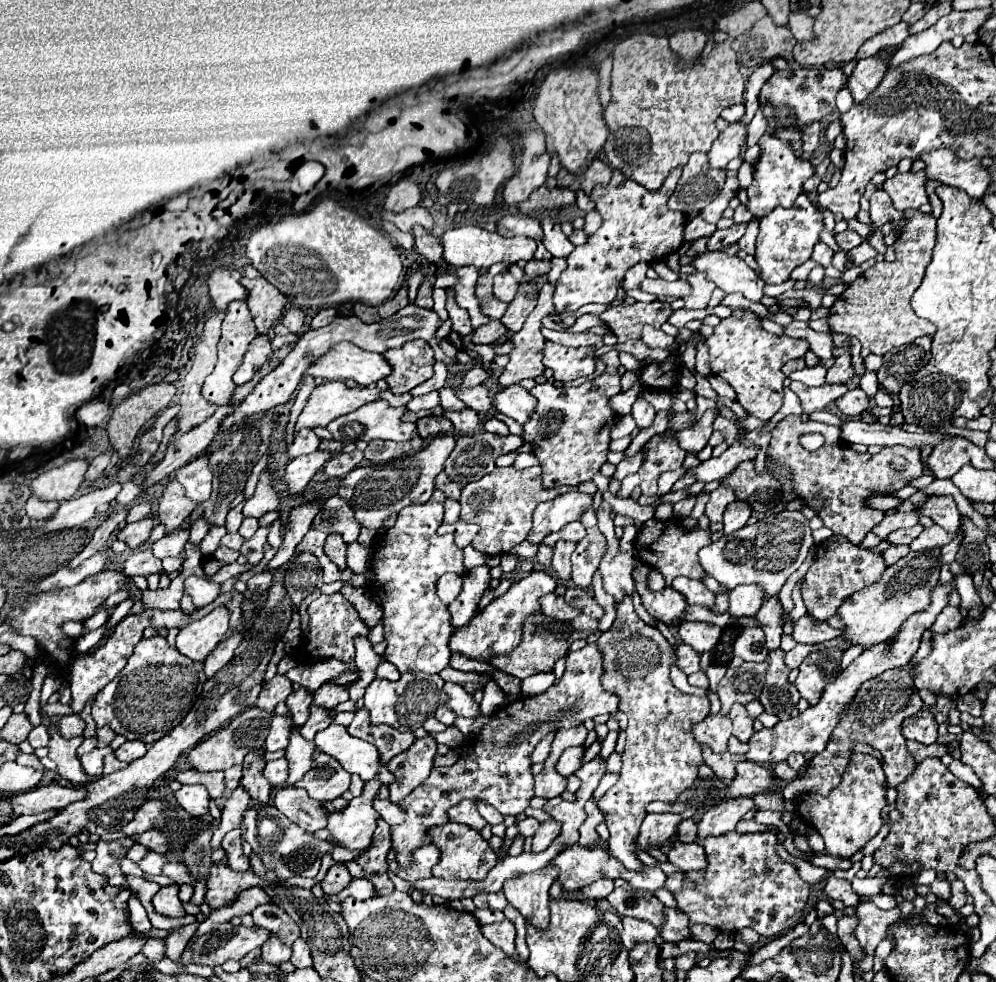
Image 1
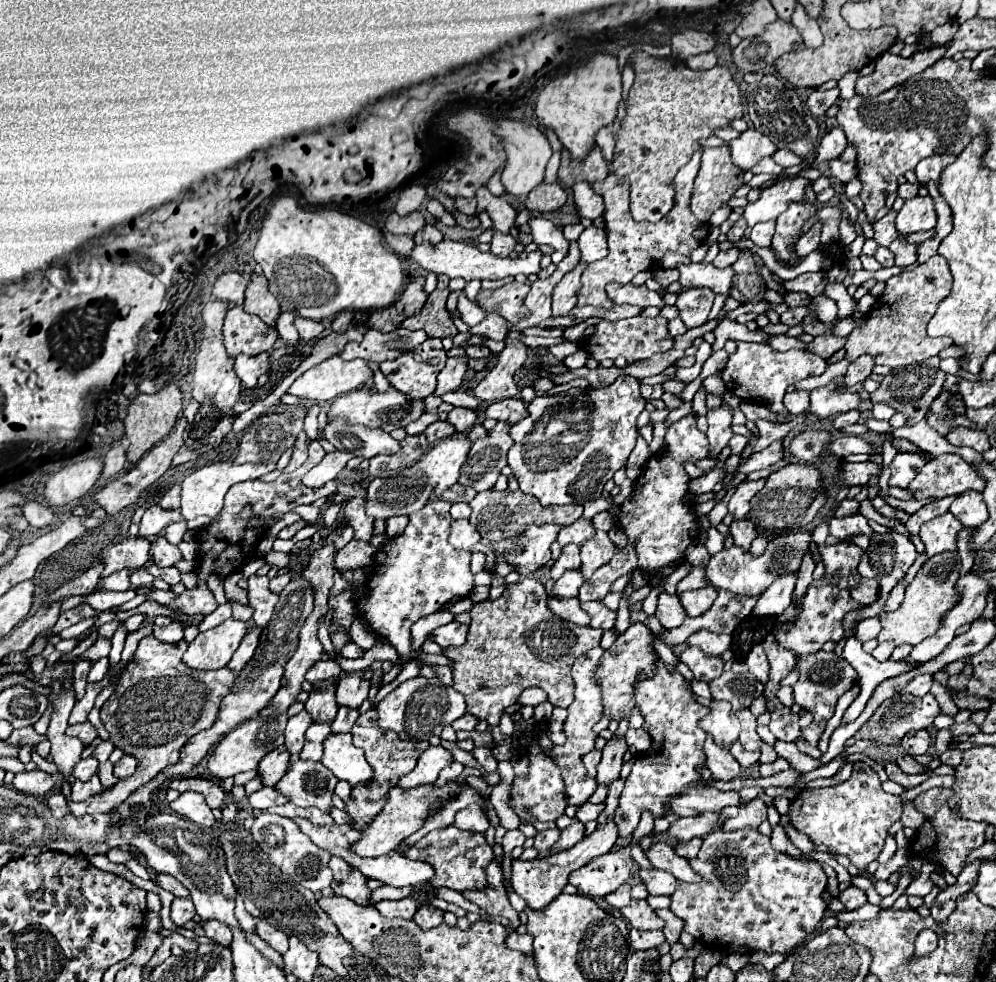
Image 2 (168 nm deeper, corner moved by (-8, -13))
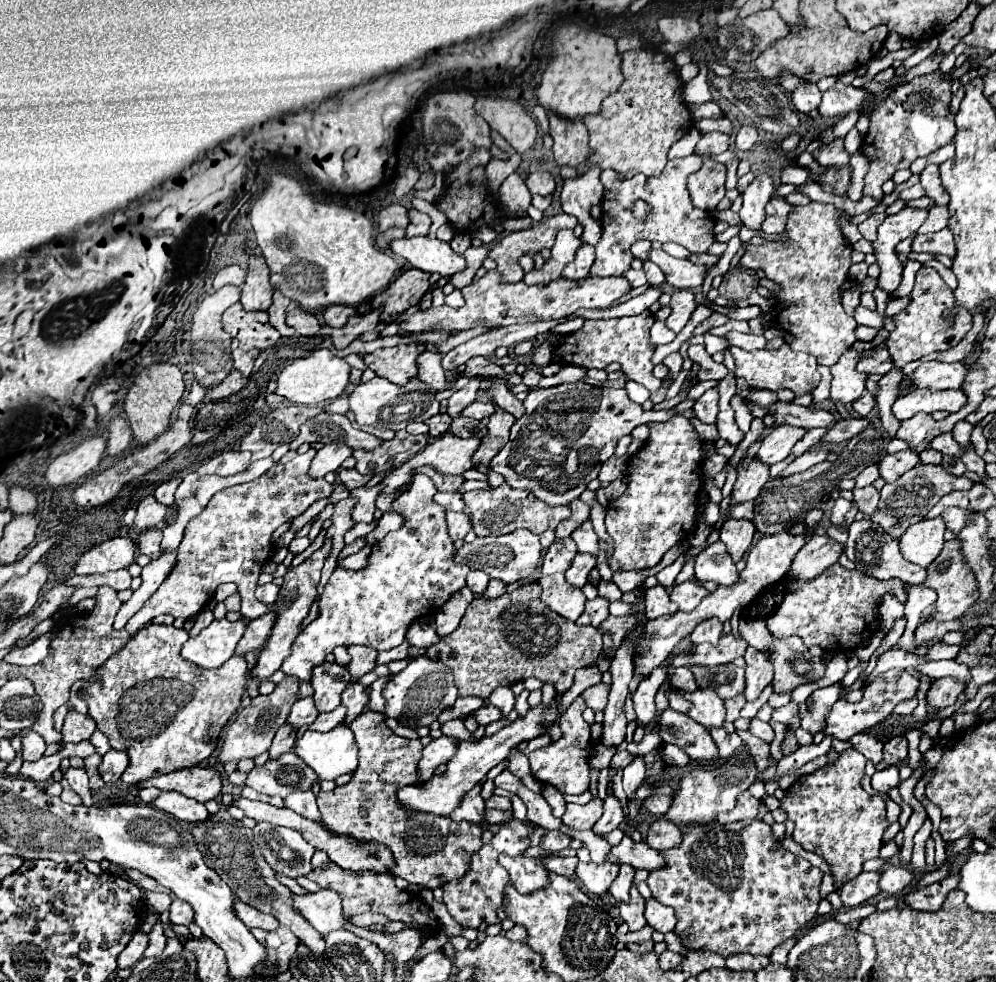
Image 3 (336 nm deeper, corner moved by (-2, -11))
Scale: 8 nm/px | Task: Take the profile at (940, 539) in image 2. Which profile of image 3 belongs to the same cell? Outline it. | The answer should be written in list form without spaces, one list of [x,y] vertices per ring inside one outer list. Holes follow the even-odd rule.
[[[924,518],[918,524],[908,526],[900,538],[900,552],[906,560],[928,568],[944,546],[944,522],[940,518]]]

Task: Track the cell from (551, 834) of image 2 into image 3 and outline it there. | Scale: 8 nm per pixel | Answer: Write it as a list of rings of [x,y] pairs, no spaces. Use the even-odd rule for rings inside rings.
[[[546,832],[546,836],[544,836],[544,840],[542,840],[542,848],[546,848],[546,850],[552,850],[552,852],[560,852],[560,850],[564,850],[564,848],[568,848],[568,844],[570,844],[570,836],[566,836],[566,834],[562,834],[562,832]]]

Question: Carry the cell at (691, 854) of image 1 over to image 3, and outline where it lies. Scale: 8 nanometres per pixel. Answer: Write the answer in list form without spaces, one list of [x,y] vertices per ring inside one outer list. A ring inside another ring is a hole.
[[[624,836],[618,846],[610,848],[606,862],[630,864],[636,870],[644,868],[652,872],[656,868],[662,868],[664,858],[658,854],[658,850],[652,850],[646,842],[634,842],[630,836]]]

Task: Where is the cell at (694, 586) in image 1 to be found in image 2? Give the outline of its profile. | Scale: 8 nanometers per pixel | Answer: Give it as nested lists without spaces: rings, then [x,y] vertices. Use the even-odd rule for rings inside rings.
[[[700,588],[700,590],[688,590],[680,594],[680,602],[688,616],[700,616],[708,612],[708,606],[716,600],[716,588]]]

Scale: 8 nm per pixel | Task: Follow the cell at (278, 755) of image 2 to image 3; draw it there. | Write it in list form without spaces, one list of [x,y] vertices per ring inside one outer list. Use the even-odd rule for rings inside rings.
[[[288,724],[280,726],[270,746],[270,758],[278,758],[280,754],[288,752],[294,746],[294,742],[296,742],[296,730],[288,728]]]

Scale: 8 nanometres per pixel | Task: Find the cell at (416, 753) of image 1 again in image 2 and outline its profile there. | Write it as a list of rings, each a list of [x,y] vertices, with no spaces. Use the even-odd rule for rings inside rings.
[[[430,746],[428,750],[422,752],[422,756],[418,758],[418,764],[412,772],[408,772],[406,776],[400,778],[398,786],[402,790],[412,790],[416,786],[424,786],[424,784],[434,784],[440,770],[452,764],[452,754],[450,750],[442,748],[442,746]]]

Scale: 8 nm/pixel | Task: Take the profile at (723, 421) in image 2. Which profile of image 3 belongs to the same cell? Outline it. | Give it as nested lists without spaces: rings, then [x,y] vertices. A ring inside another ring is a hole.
[[[706,390],[694,404],[694,412],[704,424],[714,424],[718,416],[718,390]]]

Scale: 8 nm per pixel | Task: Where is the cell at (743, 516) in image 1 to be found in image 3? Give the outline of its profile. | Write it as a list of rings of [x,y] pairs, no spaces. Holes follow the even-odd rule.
[[[726,520],[722,530],[720,530],[720,540],[724,542],[728,554],[732,556],[734,562],[738,562],[744,552],[750,548],[752,538],[754,538],[754,524],[750,520]]]

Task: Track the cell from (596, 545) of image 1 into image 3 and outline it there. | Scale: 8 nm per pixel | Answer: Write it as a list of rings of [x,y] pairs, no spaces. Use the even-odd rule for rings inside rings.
[[[586,520],[582,526],[578,526],[574,532],[572,532],[572,540],[576,542],[578,546],[578,552],[588,552],[592,556],[598,554],[598,536],[596,532],[592,530],[592,522]]]

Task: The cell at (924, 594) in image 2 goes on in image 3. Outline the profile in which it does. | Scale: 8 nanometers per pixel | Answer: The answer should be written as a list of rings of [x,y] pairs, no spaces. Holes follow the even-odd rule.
[[[954,538],[944,544],[944,550],[940,552],[940,556],[928,566],[928,580],[924,582],[924,586],[930,586],[938,592],[938,600],[934,604],[936,614],[932,616],[932,620],[936,622],[960,618],[974,604],[974,600],[978,600],[978,582],[974,580],[974,572],[966,568],[966,558],[962,556],[960,540]]]

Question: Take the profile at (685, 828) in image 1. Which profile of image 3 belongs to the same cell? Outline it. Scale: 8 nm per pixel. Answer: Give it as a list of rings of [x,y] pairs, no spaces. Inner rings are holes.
[[[658,818],[648,828],[646,842],[654,850],[668,850],[668,848],[674,848],[674,846],[678,846],[682,842],[682,830],[678,826],[674,826],[674,824],[670,824],[670,820]]]

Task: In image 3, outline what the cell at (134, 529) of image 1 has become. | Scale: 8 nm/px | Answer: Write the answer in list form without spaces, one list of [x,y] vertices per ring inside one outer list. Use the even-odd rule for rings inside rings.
[[[112,538],[106,540],[86,554],[80,556],[74,572],[76,574],[106,574],[110,570],[120,570],[136,560],[136,544],[132,538]]]

